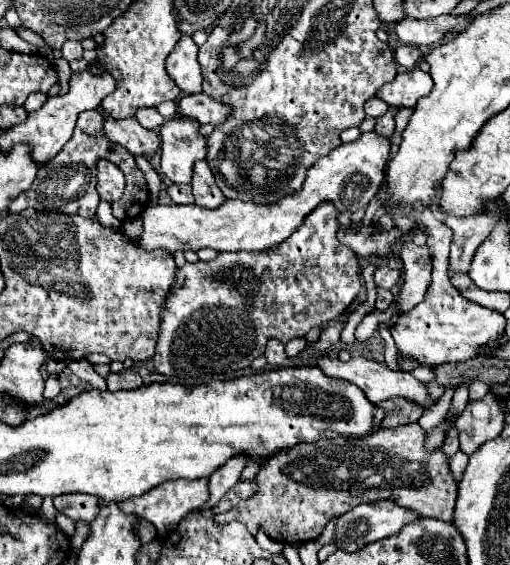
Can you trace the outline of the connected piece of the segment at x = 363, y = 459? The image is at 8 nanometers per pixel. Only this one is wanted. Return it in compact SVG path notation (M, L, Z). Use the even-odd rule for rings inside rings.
M406 424L406 426L396 426L396 428L380 428L378 432L364 438L338 436L338 438L320 440L314 444L296 444L296 448L290 448L288 452L280 452L272 456L254 478L254 482L258 484L258 490L248 500L232 508L230 512L214 516L214 522L224 524L230 520L238 520L246 524L252 536L256 536L262 530L272 540L294 544L294 546L316 540L332 518L346 514L358 504L372 504L376 500L392 500L394 504L400 504L402 508L410 508L418 512L420 516L450 522L454 514L458 486L452 478L452 472L448 468L448 458L444 456L444 452L436 450L428 454L424 450L424 438L426 438L426 432L420 428L420 424Z

